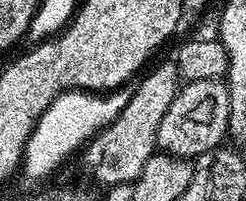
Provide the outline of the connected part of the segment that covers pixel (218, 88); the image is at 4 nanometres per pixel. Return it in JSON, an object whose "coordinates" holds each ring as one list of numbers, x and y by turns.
{"coordinates":[[211,78,184,82,174,96,174,104,170,104,166,116,162,116,162,124,158,124,157,147,166,154,196,160,199,154,207,155,223,143,220,141,225,141,229,120,230,100,227,85,223,81]]}

